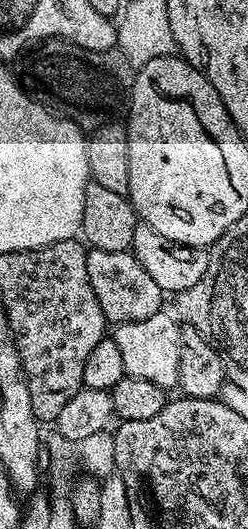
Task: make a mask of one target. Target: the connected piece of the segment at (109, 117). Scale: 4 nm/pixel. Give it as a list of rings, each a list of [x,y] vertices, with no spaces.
[[[46,39],[38,42],[21,61],[19,79],[25,90],[36,92],[50,104],[58,103],[60,114],[71,117],[82,129],[96,129],[112,123],[120,116],[117,115],[120,111],[122,114],[126,110],[135,68],[116,50],[92,51],[65,39]]]

